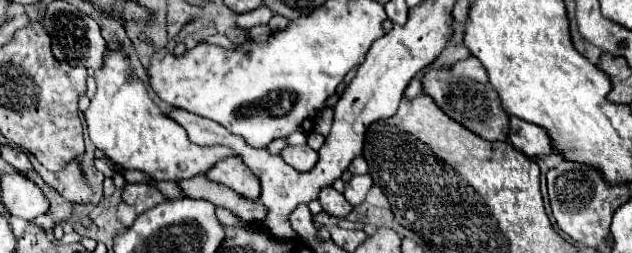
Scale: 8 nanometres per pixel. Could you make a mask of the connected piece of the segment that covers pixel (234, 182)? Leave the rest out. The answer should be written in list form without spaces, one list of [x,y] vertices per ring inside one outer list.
[[[227,157],[227,159],[217,161],[207,171],[207,177],[211,181],[217,181],[217,183],[221,183],[221,185],[237,191],[245,199],[259,199],[259,195],[261,195],[259,179],[237,157]]]

